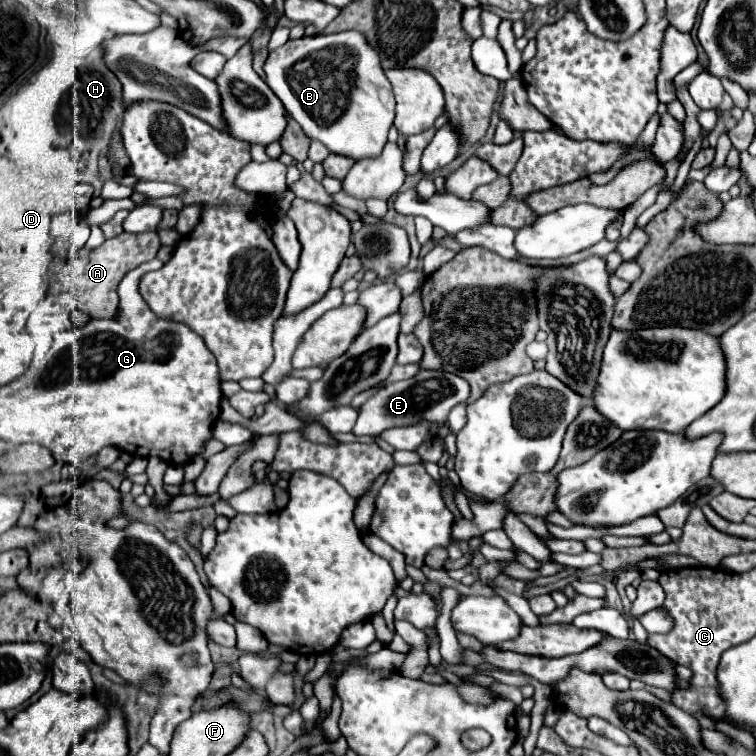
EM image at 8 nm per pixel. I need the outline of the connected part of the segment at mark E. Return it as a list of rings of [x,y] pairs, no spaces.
[[[419,370],[409,380],[385,384],[367,402],[363,402],[361,408],[357,410],[359,418],[353,426],[353,434],[375,438],[389,428],[415,426],[421,420],[433,422],[433,424],[445,424],[451,408],[465,402],[467,398],[469,398],[469,384],[463,378],[449,374],[449,372],[439,372],[439,370],[433,370],[433,372]]]

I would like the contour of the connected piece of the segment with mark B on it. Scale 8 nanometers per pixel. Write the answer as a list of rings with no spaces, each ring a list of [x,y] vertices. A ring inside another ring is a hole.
[[[349,30],[339,34],[317,34],[313,38],[303,36],[297,40],[287,40],[281,48],[269,52],[263,70],[269,88],[277,94],[285,110],[309,138],[321,140],[331,152],[345,154],[355,160],[381,154],[387,142],[387,132],[393,126],[395,98],[391,82],[381,68],[379,54],[365,42],[365,38],[361,38],[361,34]]]

